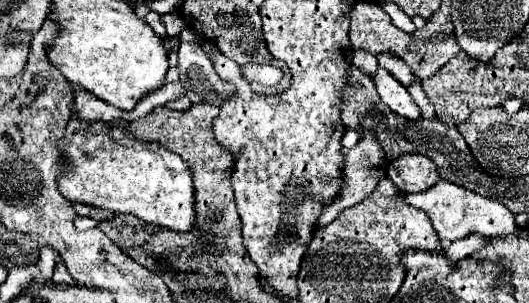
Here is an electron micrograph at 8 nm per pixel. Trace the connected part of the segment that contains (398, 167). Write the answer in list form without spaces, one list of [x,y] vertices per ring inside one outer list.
[[[404,154],[398,160],[392,160],[388,176],[404,194],[428,190],[440,180],[434,162],[422,154]]]

